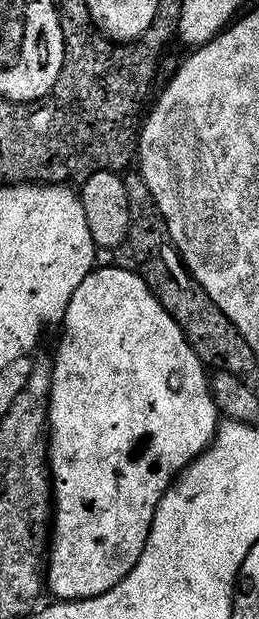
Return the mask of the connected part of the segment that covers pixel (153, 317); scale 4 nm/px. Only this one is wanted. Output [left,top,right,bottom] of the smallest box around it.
[48,266,220,601]

